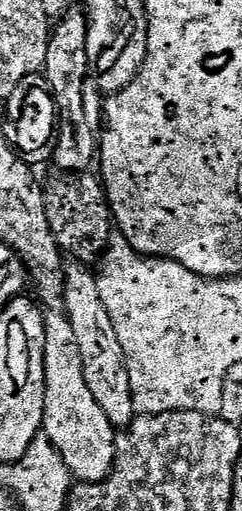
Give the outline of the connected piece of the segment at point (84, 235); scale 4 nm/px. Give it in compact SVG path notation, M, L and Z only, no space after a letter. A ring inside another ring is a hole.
M55 173L45 183L45 198L49 229L59 246L68 256L76 255L81 262L95 265L100 262L113 238L113 216L102 178L98 174L91 174Z

